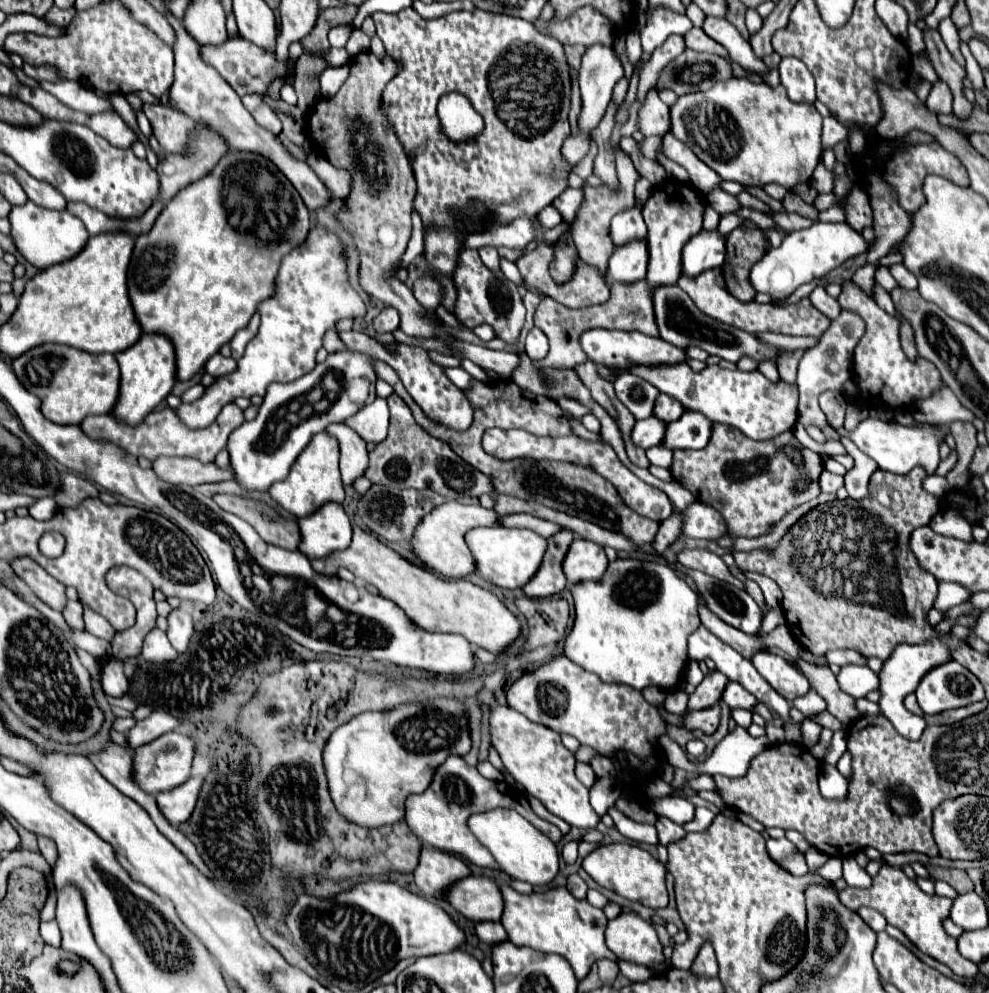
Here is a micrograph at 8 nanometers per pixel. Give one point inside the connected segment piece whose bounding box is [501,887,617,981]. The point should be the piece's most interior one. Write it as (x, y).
(553, 921)

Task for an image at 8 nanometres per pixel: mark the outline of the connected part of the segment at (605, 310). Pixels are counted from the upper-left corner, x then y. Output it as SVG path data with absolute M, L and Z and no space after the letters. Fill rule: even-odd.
M645 279L635 283L611 283L611 299L605 305L593 305L583 309L569 309L545 297L541 299L535 311L535 327L539 327L549 339L547 357L535 363L539 367L553 367L553 369L577 369L577 365L585 363L587 357L579 345L579 337L581 333L595 327L639 331L639 333L649 333L649 337L659 337L655 317L653 317L653 297L649 293L649 285L645 285Z

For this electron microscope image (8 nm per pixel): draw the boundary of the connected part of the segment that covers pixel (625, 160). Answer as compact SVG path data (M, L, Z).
M615 149L615 161L617 161L617 179L619 179L619 187L613 189L613 193L606 186L592 187L587 184L584 186L584 199L581 203L581 209L575 217L575 221L571 223L571 235L573 235L573 243L579 251L579 257L589 263L589 267L595 267L603 281L605 281L605 265L615 249L613 241L607 241L607 227L609 221L613 219L613 215L617 215L621 209L627 209L631 205L635 205L635 183L639 179L639 173L635 171L631 159L627 157L625 151Z

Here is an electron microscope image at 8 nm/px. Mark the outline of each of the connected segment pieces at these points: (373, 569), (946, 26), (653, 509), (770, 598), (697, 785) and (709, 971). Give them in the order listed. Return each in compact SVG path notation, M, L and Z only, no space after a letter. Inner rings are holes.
M353 527L353 541L345 551L331 553L321 561L311 561L311 565L317 573L325 575L337 575L339 567L347 567L357 579L375 585L381 597L399 605L405 615L425 631L457 633L463 635L471 645L477 645L491 653L499 653L519 637L517 617L493 593L465 579L441 579L435 573L403 559L397 551L389 549L387 545L377 541L377 537L359 527Z
M941 19L941 21L939 21L939 33L941 33L947 49L951 51L951 55L953 55L953 57L961 57L961 59L957 59L957 63L959 63L959 65L965 65L965 59L963 59L963 55L961 55L961 51L959 51L957 27L953 25L953 21L951 21L951 19Z
M487 429L483 433L481 439L481 447L485 447L485 451L491 457L497 457L501 461L511 461L511 459L533 459L533 461L567 461L573 465L581 465L581 467L589 467L595 473L599 473L601 477L605 477L607 481L611 481L617 489L617 493L621 495L621 499L625 501L625 505L629 505L629 509L633 509L635 513L649 517L657 523L665 521L671 517L673 513L673 503L671 499L657 487L651 487L647 483L643 483L639 477L635 477L617 457L613 447L609 447L609 443L605 441L585 441L577 435L565 435L565 437L535 437L531 433L525 431L515 431L515 435L511 435L511 445L507 447L507 435L511 435L511 431L503 431L503 429ZM503 449L507 449L507 455L503 455Z
M771 579L771 581L761 581L761 591L763 591L763 597L765 597L765 603L767 607L769 605L781 605L781 589L777 587L777 583ZM765 583L765 585L763 585Z
M699 775L699 777L695 777L695 779L691 779L687 783L687 787L697 789L697 791L717 791L717 785L715 785L715 781L713 781L711 775Z
M703 943L699 949L699 955L695 957L693 965L691 965L693 973L697 975L705 975L705 977L717 977L717 961L715 961L715 953L711 943Z

